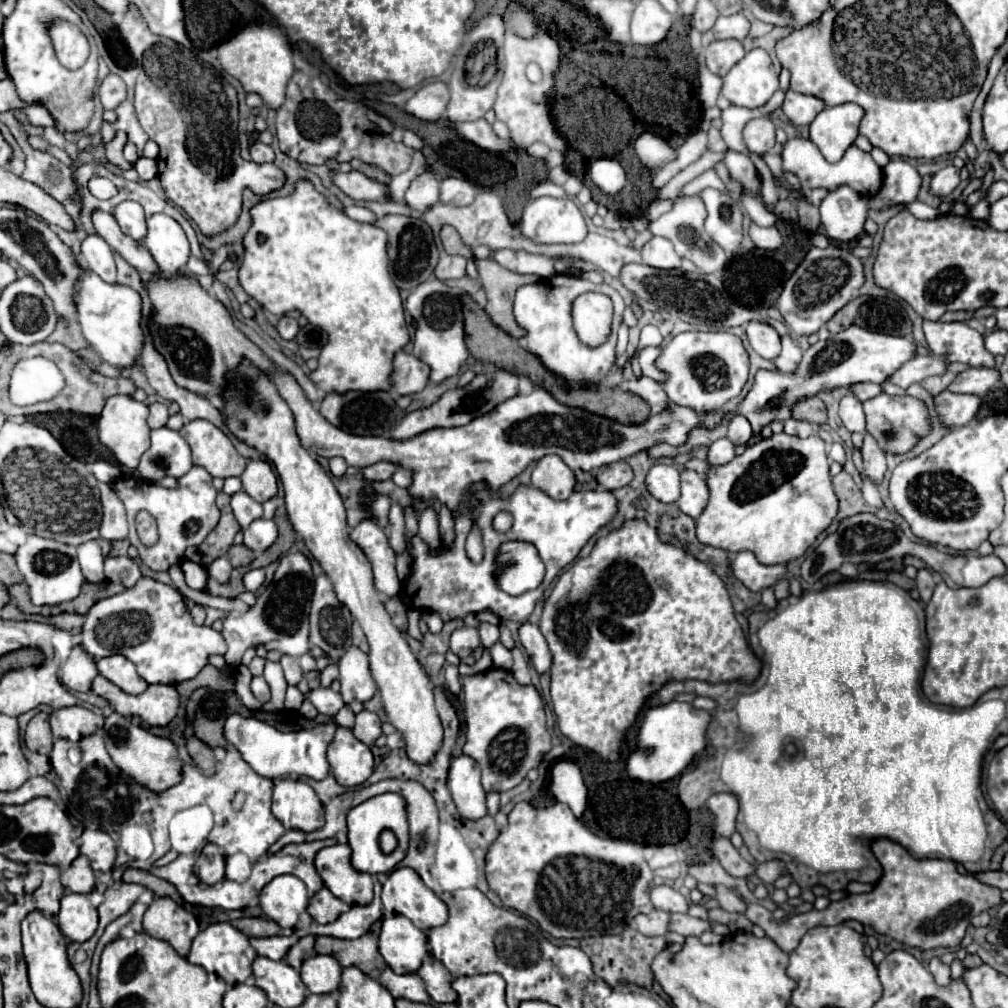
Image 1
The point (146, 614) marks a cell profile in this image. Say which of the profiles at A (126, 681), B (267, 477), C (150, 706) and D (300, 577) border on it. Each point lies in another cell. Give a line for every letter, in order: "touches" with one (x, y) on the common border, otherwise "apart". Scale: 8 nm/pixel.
A: touches (129, 661)
B: apart
C: touches (163, 683)
D: touches (225, 642)

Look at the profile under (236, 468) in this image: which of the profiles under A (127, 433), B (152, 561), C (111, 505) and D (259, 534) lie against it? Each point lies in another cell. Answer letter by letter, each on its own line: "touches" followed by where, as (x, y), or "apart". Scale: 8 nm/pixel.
A: apart
B: touches (203, 469)
C: apart
D: apart

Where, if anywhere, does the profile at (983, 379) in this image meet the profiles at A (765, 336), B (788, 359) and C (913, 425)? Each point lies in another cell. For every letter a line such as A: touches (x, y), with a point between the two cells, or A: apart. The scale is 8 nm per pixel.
A: apart
B: apart
C: apart

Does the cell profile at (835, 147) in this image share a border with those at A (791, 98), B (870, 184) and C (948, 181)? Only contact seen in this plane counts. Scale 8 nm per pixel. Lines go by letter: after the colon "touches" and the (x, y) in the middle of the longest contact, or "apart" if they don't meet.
A: touches (816, 115)
B: touches (821, 152)
C: apart

